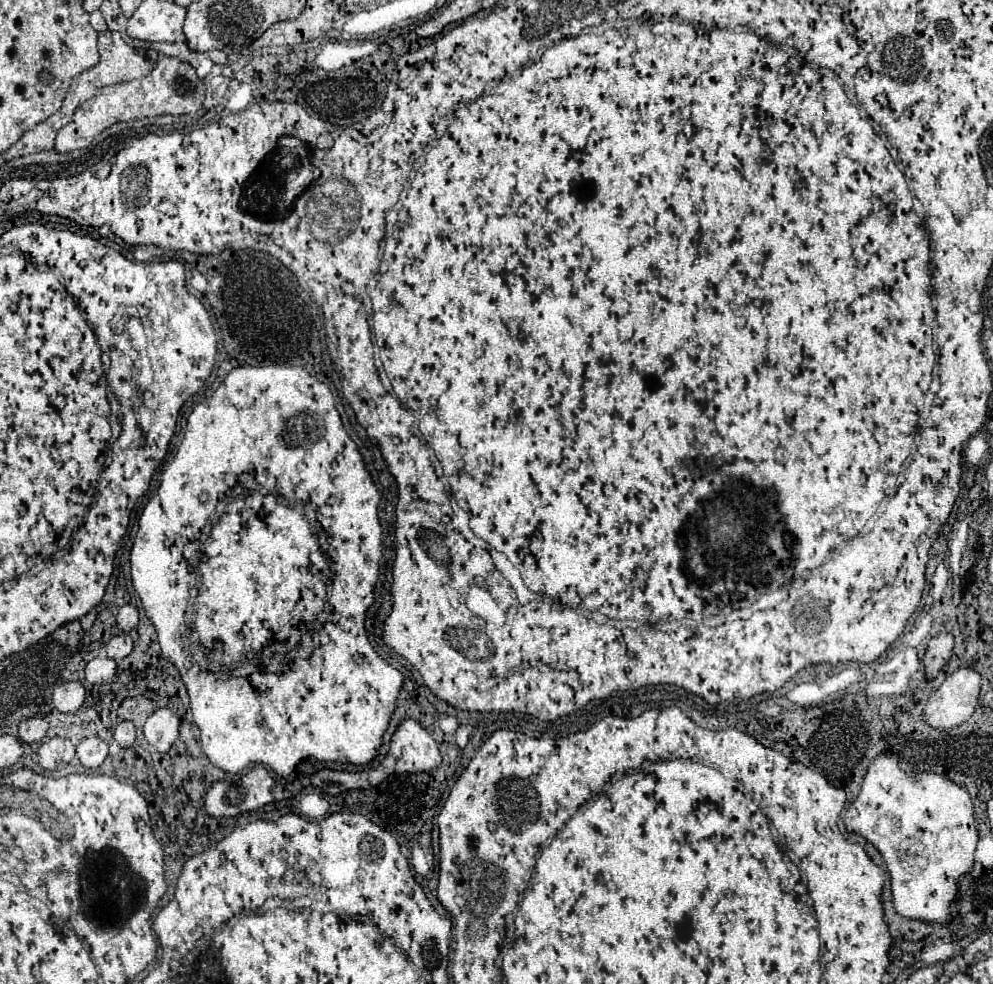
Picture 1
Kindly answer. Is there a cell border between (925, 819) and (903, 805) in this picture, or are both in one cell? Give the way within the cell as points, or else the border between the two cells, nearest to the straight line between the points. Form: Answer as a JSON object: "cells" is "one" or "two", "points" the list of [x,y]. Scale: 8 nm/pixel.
{"cells":"one","points":[[914,815]]}

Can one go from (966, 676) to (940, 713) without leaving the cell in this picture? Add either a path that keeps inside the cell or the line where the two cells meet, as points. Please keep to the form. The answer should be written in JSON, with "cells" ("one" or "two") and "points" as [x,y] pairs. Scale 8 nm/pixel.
{"cells":"one","points":[[956,693]]}

